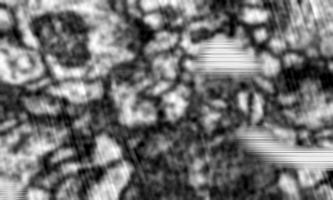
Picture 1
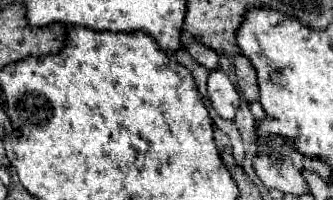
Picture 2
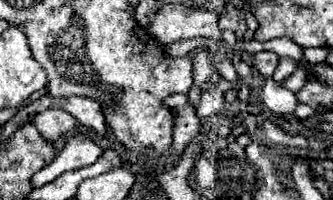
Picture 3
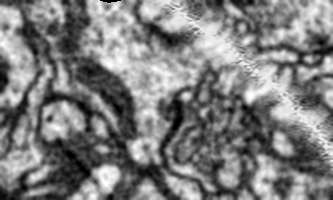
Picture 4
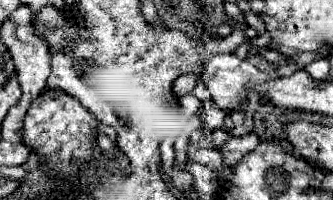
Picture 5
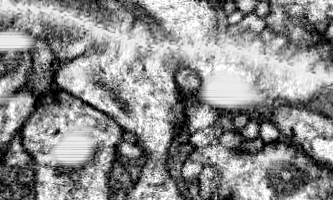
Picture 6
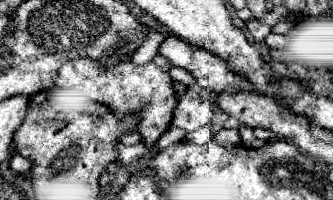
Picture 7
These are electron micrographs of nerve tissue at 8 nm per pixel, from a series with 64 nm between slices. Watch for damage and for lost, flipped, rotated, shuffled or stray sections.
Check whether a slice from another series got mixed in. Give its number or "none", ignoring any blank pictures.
2

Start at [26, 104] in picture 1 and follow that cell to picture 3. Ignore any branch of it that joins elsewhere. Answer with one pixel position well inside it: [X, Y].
[54, 124]

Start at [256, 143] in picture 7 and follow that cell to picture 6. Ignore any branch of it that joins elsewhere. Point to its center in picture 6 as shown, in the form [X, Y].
[251, 132]

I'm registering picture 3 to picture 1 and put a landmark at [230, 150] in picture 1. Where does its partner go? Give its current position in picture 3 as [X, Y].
[234, 164]

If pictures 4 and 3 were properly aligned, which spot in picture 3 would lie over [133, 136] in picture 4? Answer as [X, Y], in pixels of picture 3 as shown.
[135, 144]

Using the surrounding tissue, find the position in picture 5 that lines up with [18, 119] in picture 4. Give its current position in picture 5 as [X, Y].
[12, 110]

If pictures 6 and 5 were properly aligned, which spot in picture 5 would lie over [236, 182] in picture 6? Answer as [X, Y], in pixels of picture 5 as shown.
[229, 183]

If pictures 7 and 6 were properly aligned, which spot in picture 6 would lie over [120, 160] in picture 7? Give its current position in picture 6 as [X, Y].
[131, 161]

